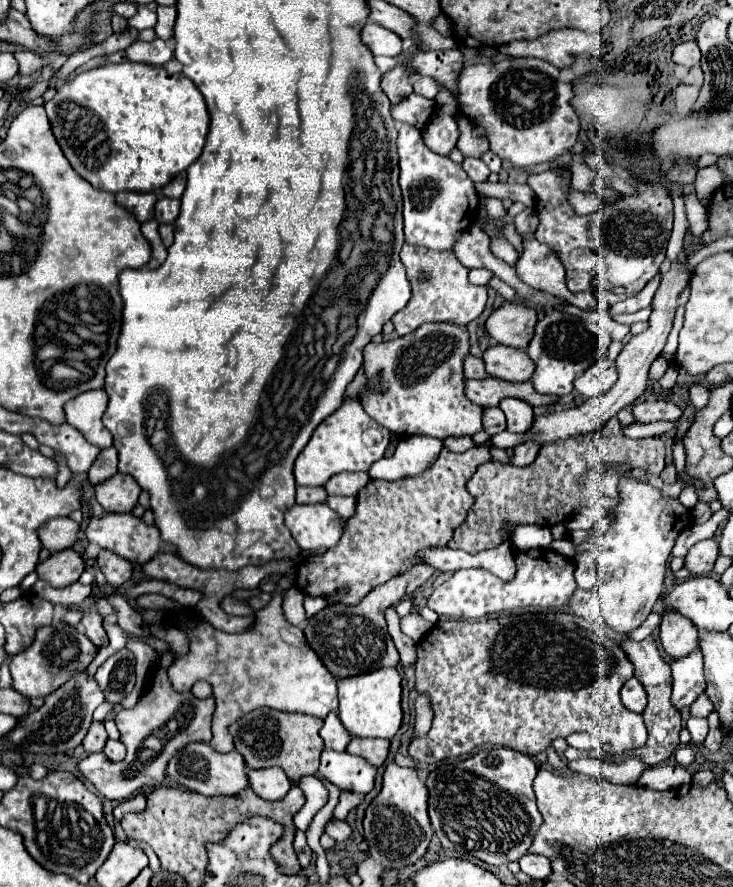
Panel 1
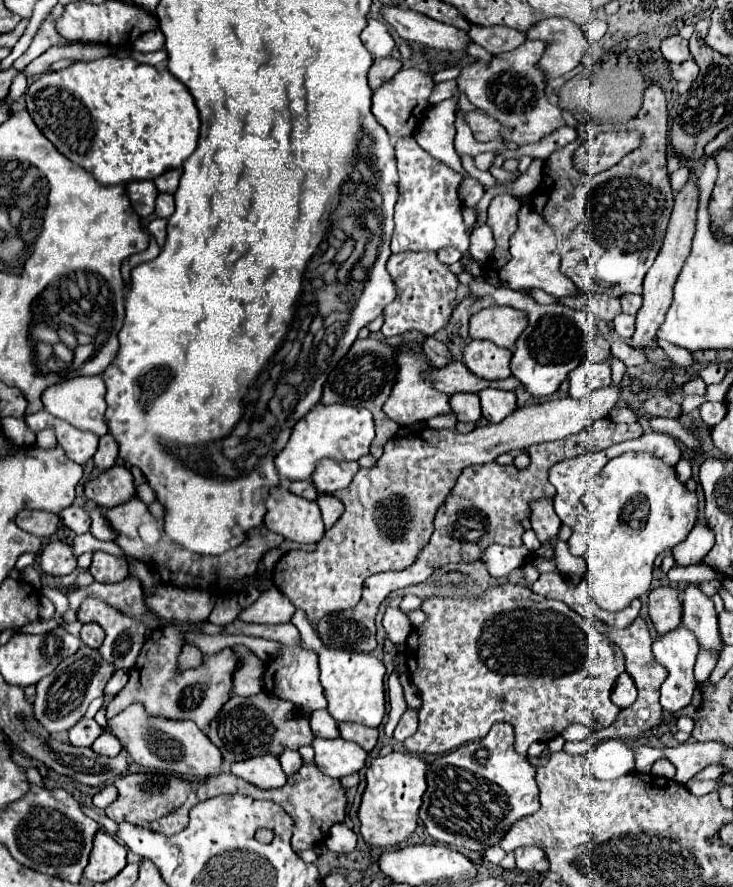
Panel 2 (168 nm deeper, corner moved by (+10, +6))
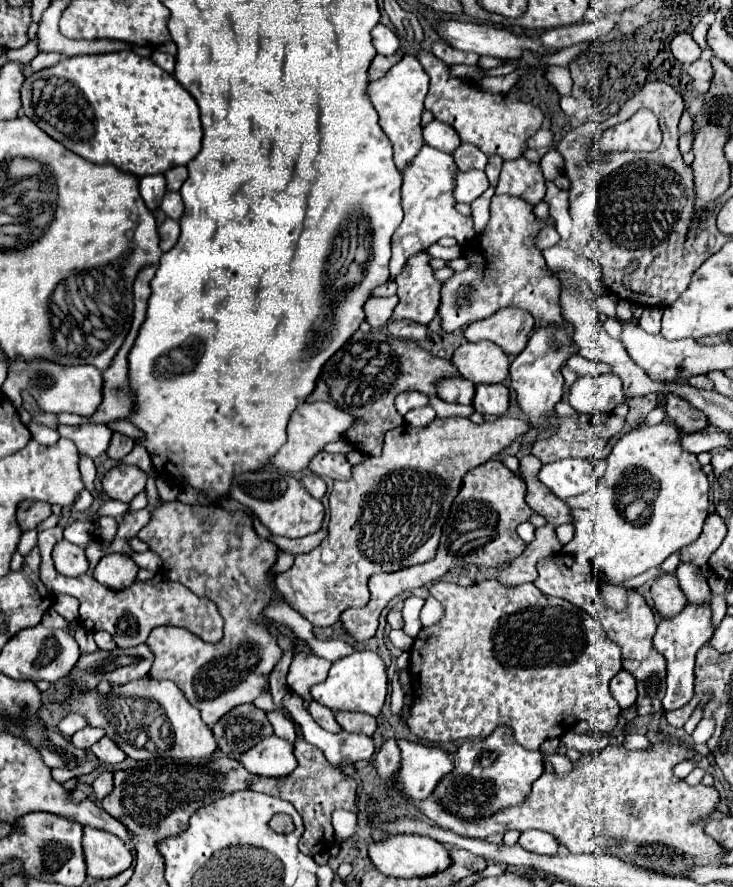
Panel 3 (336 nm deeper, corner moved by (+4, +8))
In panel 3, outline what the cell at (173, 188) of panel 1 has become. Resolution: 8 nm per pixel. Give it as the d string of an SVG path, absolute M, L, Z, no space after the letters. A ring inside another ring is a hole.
M177 166L177 168L171 168L169 172L165 172L165 180L167 180L167 188L173 190L173 192L179 192L183 182L187 180L187 168L185 166Z

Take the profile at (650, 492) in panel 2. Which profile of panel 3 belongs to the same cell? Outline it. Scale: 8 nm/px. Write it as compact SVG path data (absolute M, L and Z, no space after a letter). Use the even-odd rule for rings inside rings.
M661 422L657 426L639 426L625 434L607 456L607 470L597 484L597 510L593 516L595 528L595 554L591 556L591 564L595 570L603 572L609 584L619 586L629 578L635 578L649 568L659 566L673 552L679 552L687 544L695 542L701 534L703 522L709 512L709 482L701 472L701 464L695 454L681 450L679 446L679 430L669 422ZM617 482L621 482L621 498L617 498Z

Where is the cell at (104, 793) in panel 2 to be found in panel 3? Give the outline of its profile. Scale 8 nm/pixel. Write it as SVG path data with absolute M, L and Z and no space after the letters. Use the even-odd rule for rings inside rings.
M105 770L105 772L93 782L93 790L95 790L97 802L101 802L101 800L113 790L113 772L111 772L111 770Z

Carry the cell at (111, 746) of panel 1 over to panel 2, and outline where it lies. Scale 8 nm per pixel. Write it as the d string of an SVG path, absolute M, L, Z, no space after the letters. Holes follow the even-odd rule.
M105 732L105 734L101 734L101 736L93 742L91 748L93 748L97 754L101 754L101 756L113 758L113 756L117 756L117 754L121 752L121 742L119 742L111 732Z

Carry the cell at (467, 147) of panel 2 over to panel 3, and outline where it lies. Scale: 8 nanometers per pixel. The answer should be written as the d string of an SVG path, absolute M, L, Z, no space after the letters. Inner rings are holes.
M461 144L455 152L453 152L455 164L461 172L467 170L483 170L487 164L487 156L475 146L475 144Z

